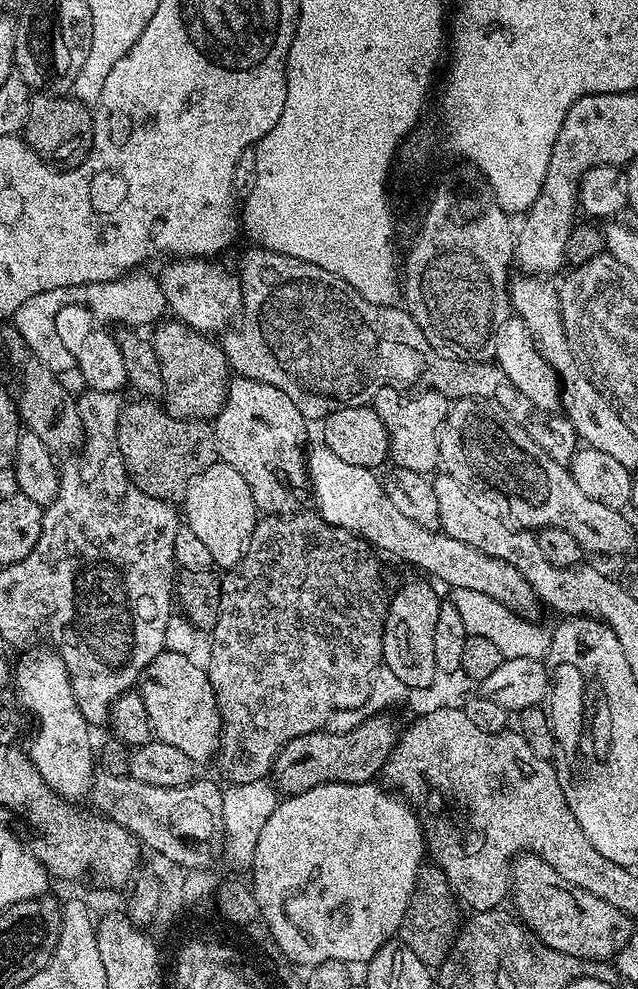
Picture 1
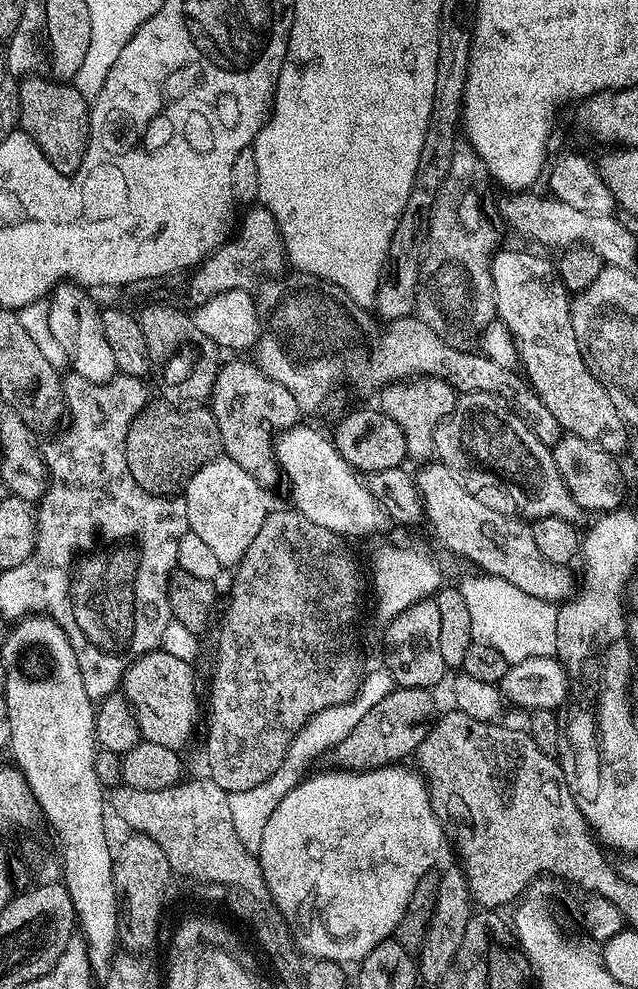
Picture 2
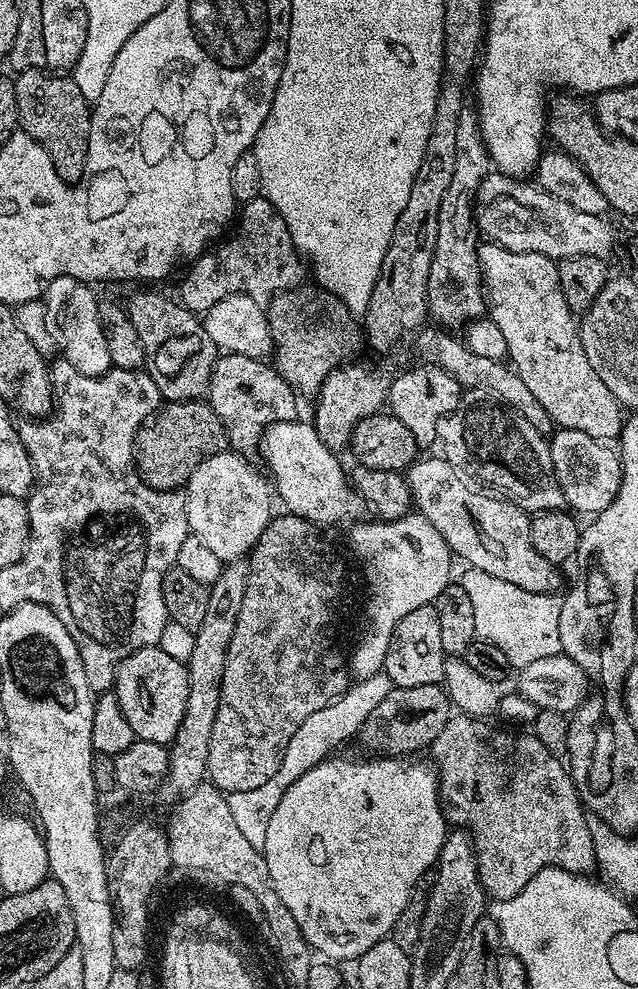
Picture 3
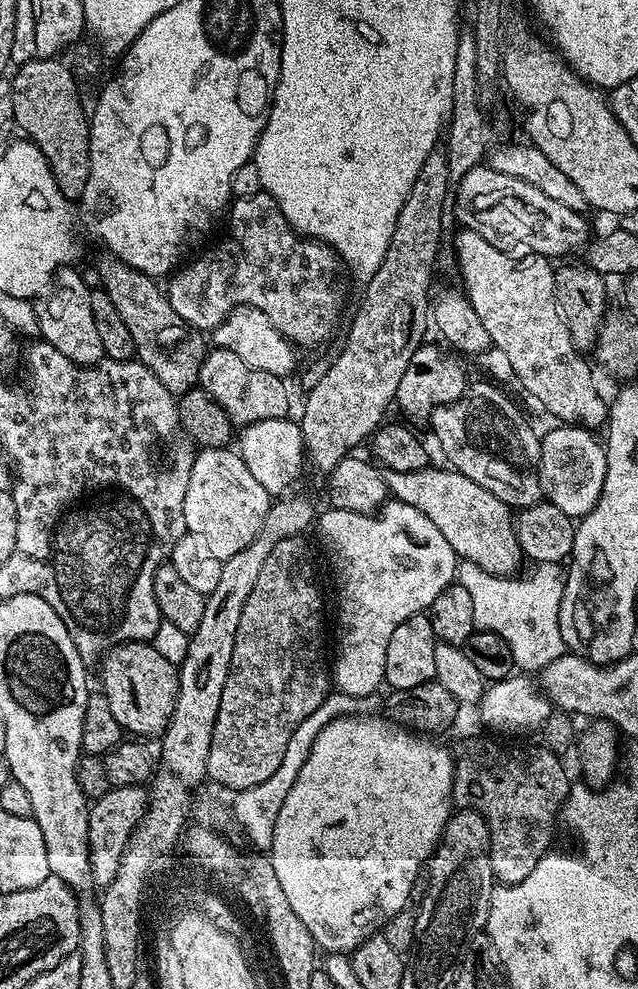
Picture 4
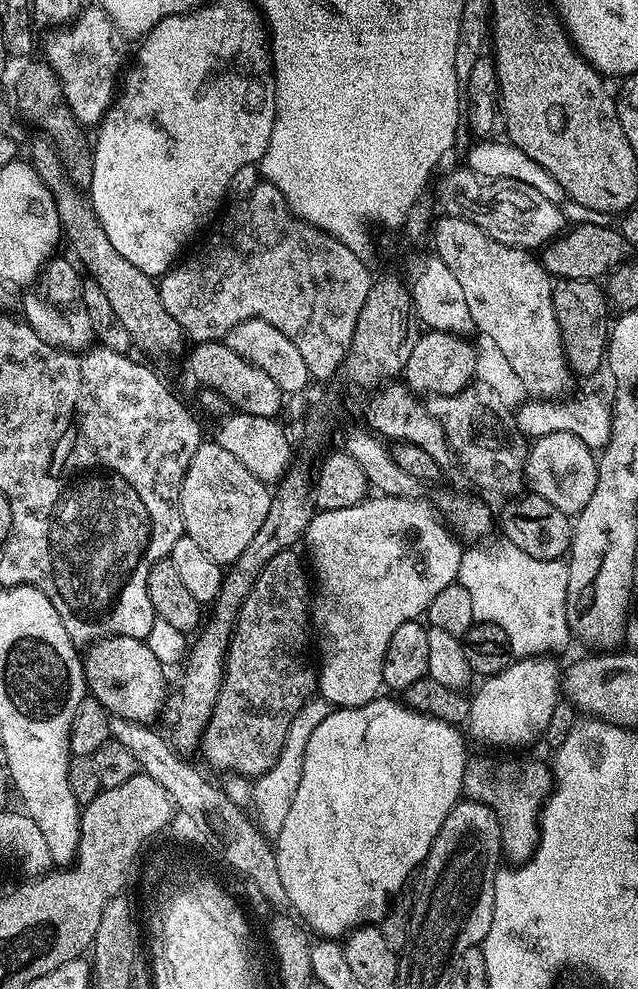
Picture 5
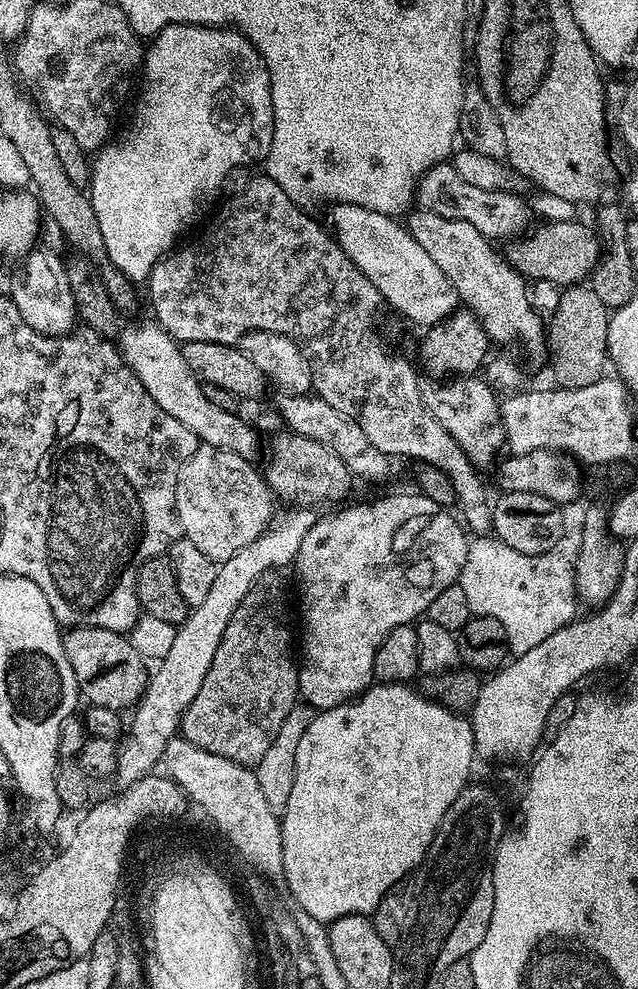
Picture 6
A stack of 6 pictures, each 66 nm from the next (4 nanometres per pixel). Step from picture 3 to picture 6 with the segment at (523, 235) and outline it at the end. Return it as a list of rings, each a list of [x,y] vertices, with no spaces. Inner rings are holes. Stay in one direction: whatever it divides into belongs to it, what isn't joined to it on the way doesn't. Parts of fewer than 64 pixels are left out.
[[[452,162],[436,164],[420,175],[414,200],[423,211],[442,214],[442,218],[470,222],[470,226],[474,226],[483,236],[489,238],[495,238],[495,236],[516,238],[529,227],[530,204],[528,200],[524,201],[520,194],[512,190],[498,188],[481,190],[478,186],[470,186],[470,182],[466,182],[466,178],[458,174],[456,165]]]

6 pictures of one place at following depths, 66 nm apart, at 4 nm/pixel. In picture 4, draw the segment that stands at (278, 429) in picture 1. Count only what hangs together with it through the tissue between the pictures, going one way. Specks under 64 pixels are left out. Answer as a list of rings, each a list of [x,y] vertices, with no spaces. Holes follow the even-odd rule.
[[[212,346],[205,351],[198,384],[212,395],[218,406],[222,406],[233,425],[283,420],[289,415],[288,388],[284,385],[287,383],[281,377],[266,374],[266,370],[254,370],[254,366],[246,366],[246,362],[242,362],[242,358],[230,350]]]

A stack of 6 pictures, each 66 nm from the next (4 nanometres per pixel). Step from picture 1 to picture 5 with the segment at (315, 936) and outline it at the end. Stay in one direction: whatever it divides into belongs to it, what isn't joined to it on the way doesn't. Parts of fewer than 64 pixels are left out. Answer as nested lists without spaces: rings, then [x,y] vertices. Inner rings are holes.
[[[377,698],[366,706],[336,708],[323,722],[318,722],[314,734],[310,734],[306,742],[302,782],[298,782],[294,802],[290,802],[290,811],[286,813],[286,822],[282,822],[282,830],[274,838],[279,877],[289,894],[295,915],[313,933],[316,931],[315,935],[320,938],[344,938],[352,929],[375,925],[387,916],[390,909],[388,899],[391,898],[392,892],[398,891],[407,882],[408,875],[412,871],[413,875],[423,865],[442,822],[446,822],[446,814],[450,814],[450,810],[461,799],[464,790],[464,771],[470,759],[468,748],[464,745],[465,733],[457,725],[448,724],[431,714],[417,712],[399,699],[396,700]]]

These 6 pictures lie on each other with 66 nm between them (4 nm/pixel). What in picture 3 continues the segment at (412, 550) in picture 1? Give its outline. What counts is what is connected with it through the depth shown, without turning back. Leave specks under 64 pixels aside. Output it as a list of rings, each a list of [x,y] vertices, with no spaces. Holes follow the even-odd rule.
[[[283,420],[272,424],[258,445],[259,455],[264,455],[268,463],[267,475],[274,485],[275,495],[285,504],[287,511],[301,516],[317,526],[324,524],[351,525],[359,521],[366,512],[364,499],[355,491],[346,475],[346,468],[340,465],[335,451],[323,444],[311,423],[289,422]]]

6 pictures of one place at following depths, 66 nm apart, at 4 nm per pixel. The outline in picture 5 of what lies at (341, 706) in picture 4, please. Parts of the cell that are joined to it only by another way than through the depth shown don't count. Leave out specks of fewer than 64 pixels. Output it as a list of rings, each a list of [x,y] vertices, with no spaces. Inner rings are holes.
[[[313,698],[307,700],[294,714],[294,722],[290,722],[290,730],[286,730],[286,742],[270,770],[266,774],[255,777],[252,787],[251,803],[254,805],[254,816],[258,821],[258,828],[264,836],[275,838],[282,830],[282,822],[286,822],[286,813],[290,811],[290,802],[294,802],[294,794],[298,790],[298,782],[302,782],[302,762],[306,758],[306,742],[310,734],[318,727],[318,722],[323,722],[334,710],[333,705],[324,700]]]

